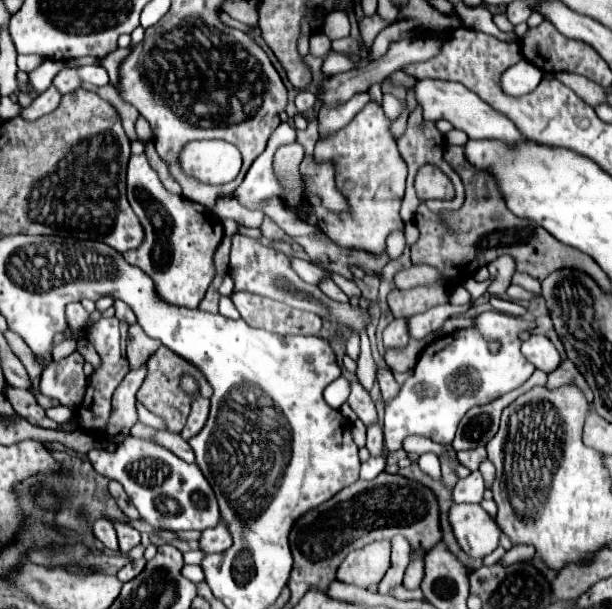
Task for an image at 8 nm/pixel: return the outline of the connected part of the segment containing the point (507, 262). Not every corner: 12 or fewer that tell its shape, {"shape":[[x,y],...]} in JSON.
{"shape":[[501,255],[487,268],[489,293],[503,297],[515,273],[513,257]]}

